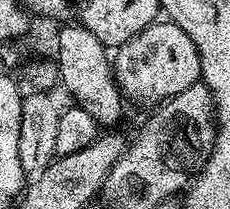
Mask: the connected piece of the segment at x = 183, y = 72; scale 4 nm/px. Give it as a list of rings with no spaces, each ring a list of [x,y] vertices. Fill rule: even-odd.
[[[155,21],[147,25],[131,41],[116,48],[112,56],[113,78],[126,100],[134,99],[137,103],[160,105],[165,100],[191,89],[201,79],[201,58],[195,41],[179,29],[179,25],[168,21]]]

